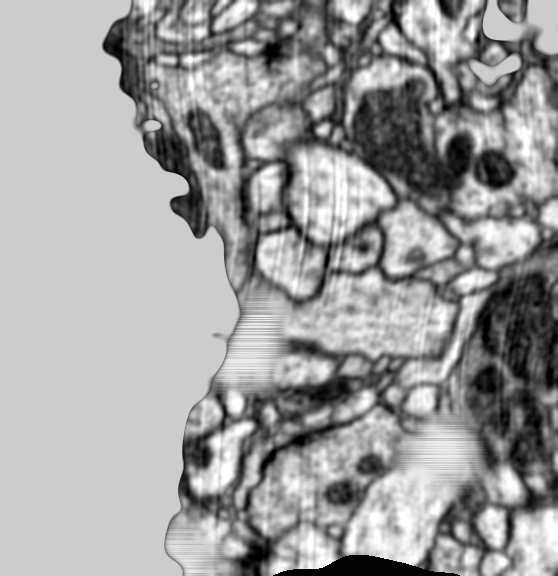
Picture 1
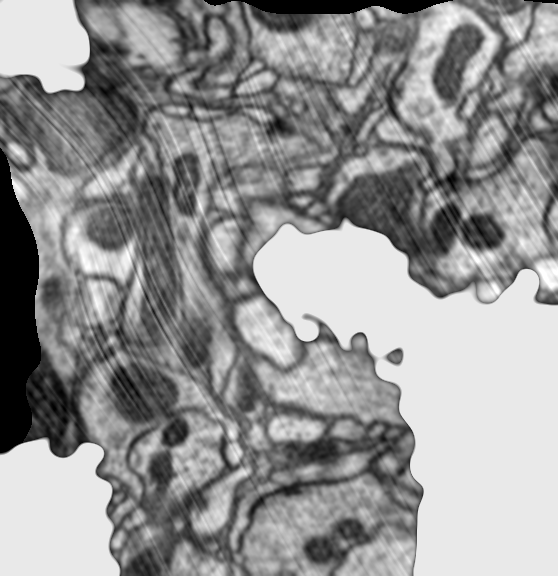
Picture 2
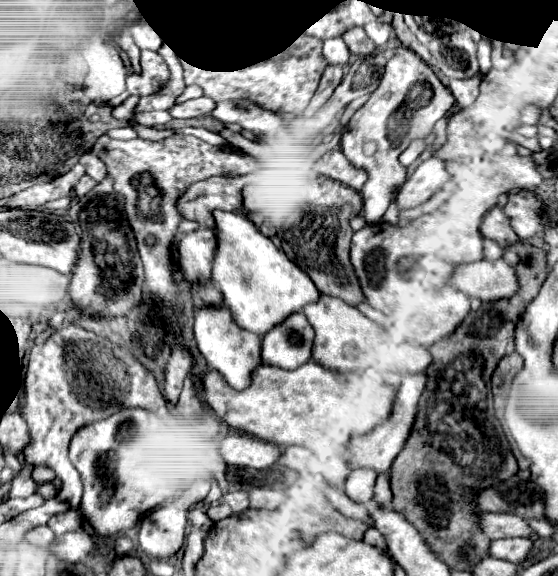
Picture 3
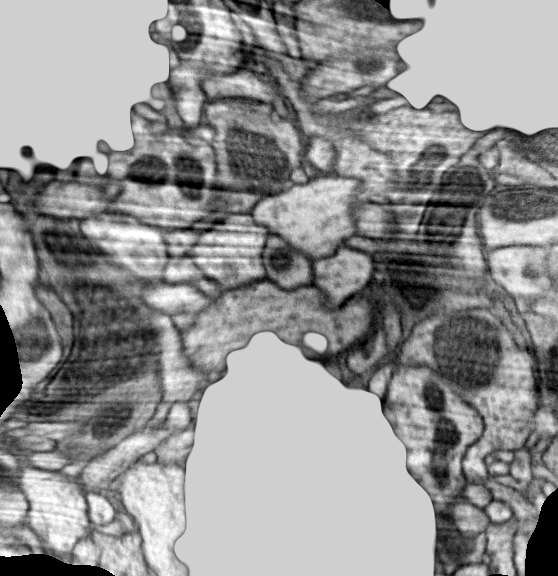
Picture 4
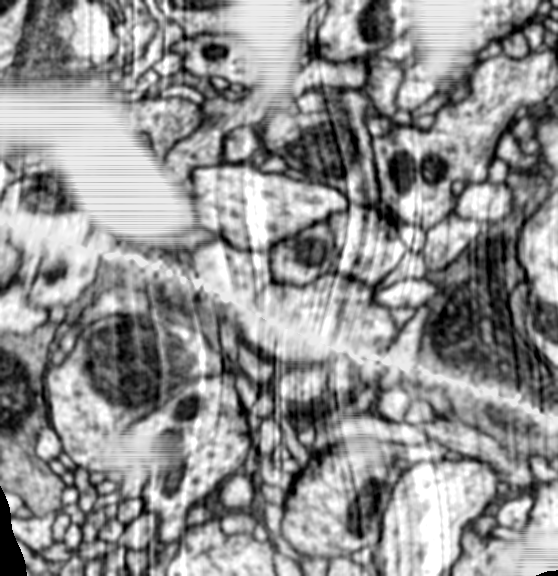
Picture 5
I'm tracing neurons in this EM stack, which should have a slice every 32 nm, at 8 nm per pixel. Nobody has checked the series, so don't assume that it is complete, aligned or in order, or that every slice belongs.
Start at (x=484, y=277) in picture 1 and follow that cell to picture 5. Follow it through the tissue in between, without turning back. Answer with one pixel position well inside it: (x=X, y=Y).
(x=414, y=292)

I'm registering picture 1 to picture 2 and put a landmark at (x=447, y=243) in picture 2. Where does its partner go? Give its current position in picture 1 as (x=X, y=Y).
(x=460, y=178)

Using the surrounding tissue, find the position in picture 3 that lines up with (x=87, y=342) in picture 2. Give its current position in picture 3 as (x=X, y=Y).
(x=37, y=316)

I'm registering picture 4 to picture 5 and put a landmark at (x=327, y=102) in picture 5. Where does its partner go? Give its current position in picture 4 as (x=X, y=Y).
(x=242, y=112)

